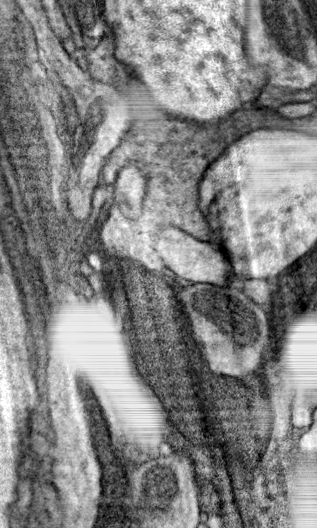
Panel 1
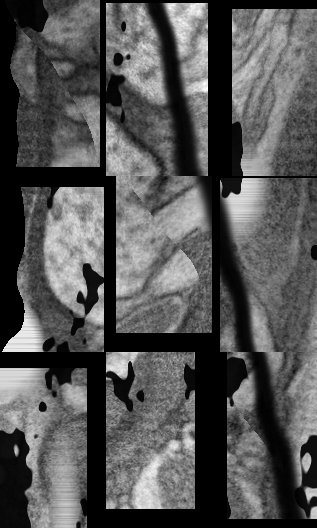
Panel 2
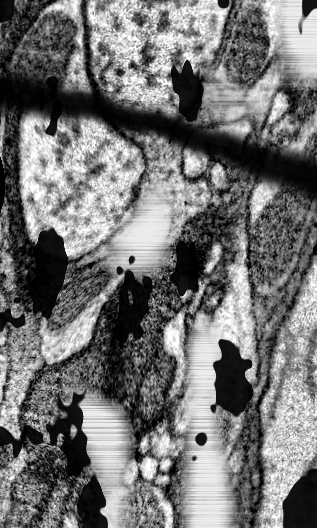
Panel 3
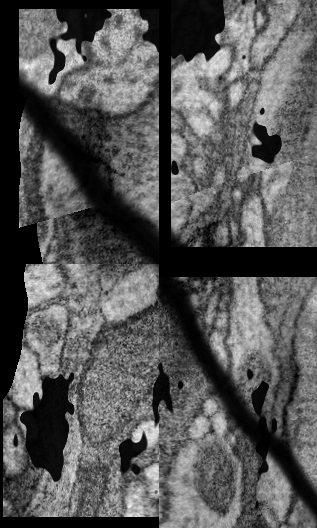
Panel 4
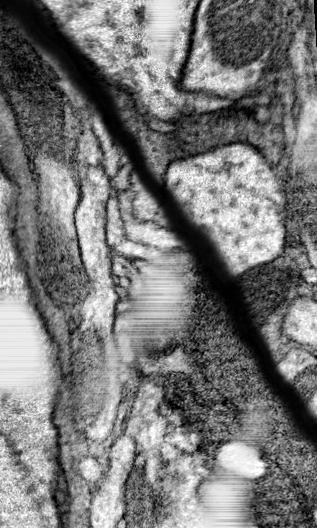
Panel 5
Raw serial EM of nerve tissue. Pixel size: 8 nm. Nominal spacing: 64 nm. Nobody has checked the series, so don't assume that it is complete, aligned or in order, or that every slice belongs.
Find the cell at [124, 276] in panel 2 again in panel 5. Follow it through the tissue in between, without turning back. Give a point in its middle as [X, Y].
[219, 215]

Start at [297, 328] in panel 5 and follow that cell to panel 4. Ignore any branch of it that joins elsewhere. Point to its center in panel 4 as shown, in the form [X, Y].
[39, 283]

